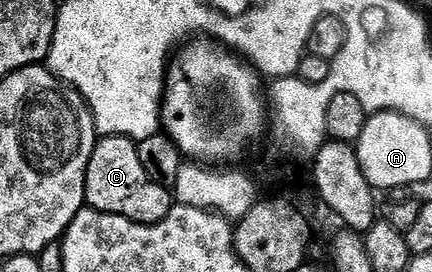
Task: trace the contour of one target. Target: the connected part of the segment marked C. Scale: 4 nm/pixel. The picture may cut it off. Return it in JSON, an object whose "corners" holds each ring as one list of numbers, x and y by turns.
{"corners":[[102,136,98,139,95,150,91,154,91,162,87,166,85,179,85,203,88,207,100,212,110,212,140,224,158,224,175,206,175,197,166,185,155,182,147,174,143,162,137,153,138,141,128,140,126,136]]}

